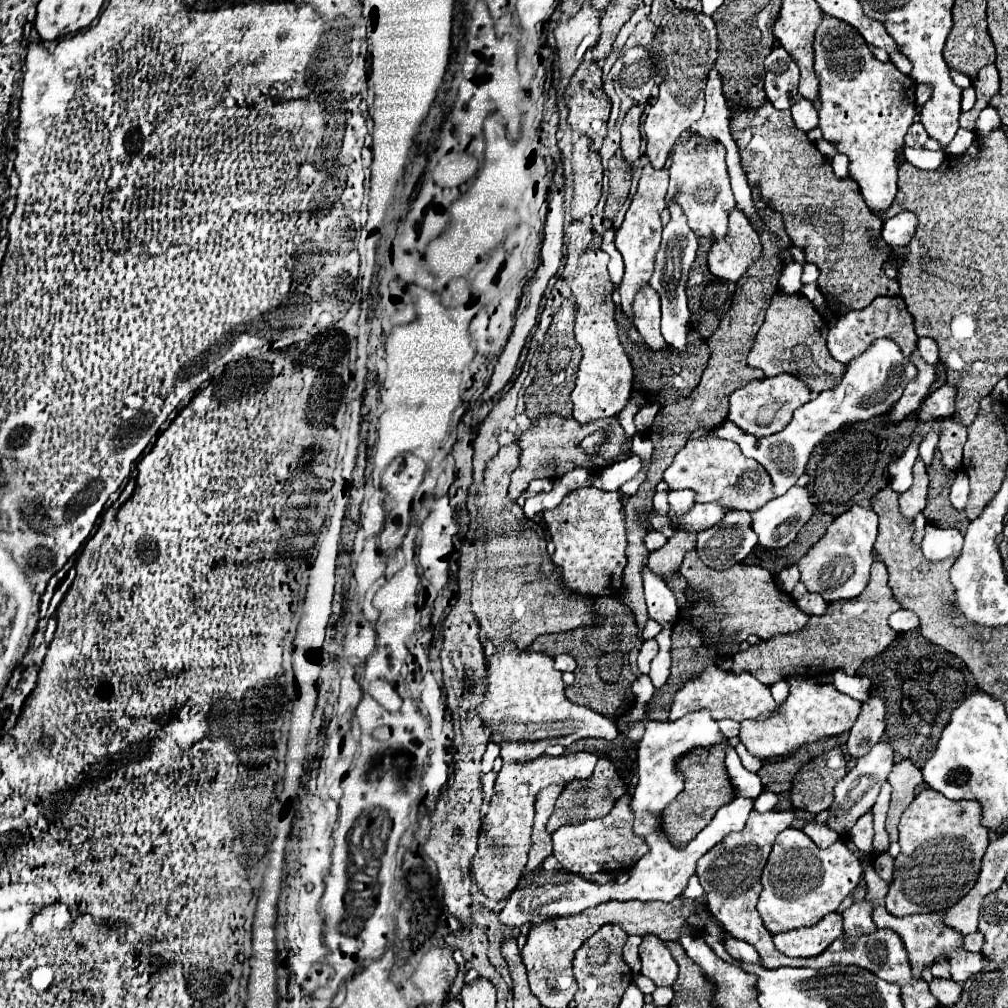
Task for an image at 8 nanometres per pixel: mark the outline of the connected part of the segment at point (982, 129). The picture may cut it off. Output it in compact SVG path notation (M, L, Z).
M986 107L986 109L980 113L978 121L976 121L976 133L978 133L980 137L986 137L986 135L990 135L994 129L998 129L998 127L1000 127L1000 115L998 115L998 111L996 111L994 107Z

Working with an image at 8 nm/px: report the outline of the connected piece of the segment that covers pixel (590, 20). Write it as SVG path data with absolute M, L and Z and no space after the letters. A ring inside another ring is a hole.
M584 5L574 17L558 23L554 37L560 57L560 75L566 81L582 63L584 53L598 43L600 13L590 5Z

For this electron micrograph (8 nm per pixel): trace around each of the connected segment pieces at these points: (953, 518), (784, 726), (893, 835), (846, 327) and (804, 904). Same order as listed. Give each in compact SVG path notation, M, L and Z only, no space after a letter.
M938 451L932 459L928 475L930 475L930 487L928 487L928 503L926 503L926 509L924 509L924 517L938 527L960 525L964 521L964 513L956 511L952 507L950 499L948 499L950 485L952 485L956 473L942 465L942 459L938 457Z
M790 677L788 683L790 683L788 699L782 705L778 705L778 709L772 711L768 719L742 721L740 741L746 745L746 749L754 757L758 757L762 761L774 759L774 757L784 757L802 745L820 741L824 737L846 733L854 725L854 721L860 713L862 703L844 693L838 693L832 685L820 685L820 683L804 679L804 677Z
M908 759L894 765L888 783L892 785L892 799L890 809L886 817L886 831L890 833L890 841L898 839L898 821L904 813L904 809L912 803L916 797L916 789L924 785L922 771Z
M900 295L898 297L878 297L864 309L848 311L844 317L840 317L830 327L830 331L828 331L828 347L830 347L830 353L832 353L834 359L838 359L842 363L850 363L852 359L860 357L860 353L864 353L880 337L892 339L900 347L904 357L908 357L916 349L918 335L914 331L914 319L908 313L906 303L902 301Z
M788 827L776 837L764 867L764 889L760 893L758 913L764 921L764 927L772 935L798 927L810 927L824 915L836 911L848 893L858 887L860 879L862 863L842 841L836 841L828 849L820 849L804 831Z

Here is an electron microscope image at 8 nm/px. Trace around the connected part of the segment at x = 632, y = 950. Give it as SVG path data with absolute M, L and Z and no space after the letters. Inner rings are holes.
M628 937L624 945L624 961L630 965L634 973L640 973L640 955L638 955L640 943L642 943L642 937Z

